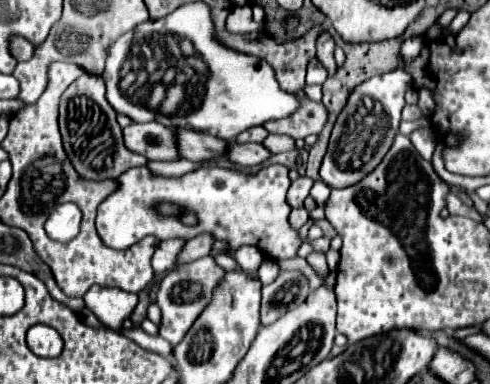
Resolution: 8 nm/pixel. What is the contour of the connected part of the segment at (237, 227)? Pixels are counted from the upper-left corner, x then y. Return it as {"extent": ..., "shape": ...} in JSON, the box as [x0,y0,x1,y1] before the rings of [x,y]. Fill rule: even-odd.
{"extent":[97,164,301,260],"shape":[[[273,164],[273,166],[267,166],[267,168],[259,170],[255,176],[247,176],[247,174],[241,174],[241,172],[235,172],[235,170],[225,170],[225,168],[217,168],[217,166],[213,166],[213,168],[199,168],[199,170],[191,172],[191,174],[181,176],[181,178],[161,178],[161,176],[151,176],[151,172],[149,172],[145,166],[139,166],[139,168],[131,168],[131,170],[127,170],[125,174],[121,174],[121,176],[119,176],[119,188],[117,188],[111,196],[107,196],[107,198],[99,204],[99,210],[97,210],[97,232],[99,232],[101,240],[103,240],[109,248],[115,248],[115,250],[125,250],[125,248],[133,246],[135,242],[139,242],[141,238],[145,238],[147,234],[157,236],[158,241],[161,242],[169,238],[175,238],[175,236],[181,236],[181,238],[189,240],[189,238],[193,238],[193,236],[197,236],[197,234],[211,232],[217,240],[227,240],[227,242],[229,242],[229,250],[235,250],[235,248],[239,248],[239,246],[243,246],[243,244],[253,244],[253,246],[257,246],[263,254],[272,254],[272,258],[274,260],[293,258],[293,256],[297,254],[297,248],[301,246],[301,240],[297,238],[297,230],[293,230],[293,228],[289,226],[289,222],[287,222],[289,212],[291,212],[291,206],[289,206],[289,204],[287,204],[287,200],[285,200],[285,192],[287,192],[289,184],[291,184],[291,182],[289,182],[289,176],[287,176],[287,168],[285,168],[285,166],[279,166],[279,164]],[[157,202],[175,202],[175,206],[183,206],[185,210],[191,210],[191,214],[195,214],[195,218],[197,218],[197,224],[195,224],[195,218],[193,218],[191,214],[181,212],[179,208],[175,208],[175,206],[171,206],[171,204],[161,204],[161,206],[159,206],[159,210],[161,210],[163,214],[179,214],[179,216],[181,216],[181,220],[183,220],[185,224],[183,224],[183,222],[179,222],[175,216],[163,216],[163,214],[159,214],[159,212],[155,210]]]}

